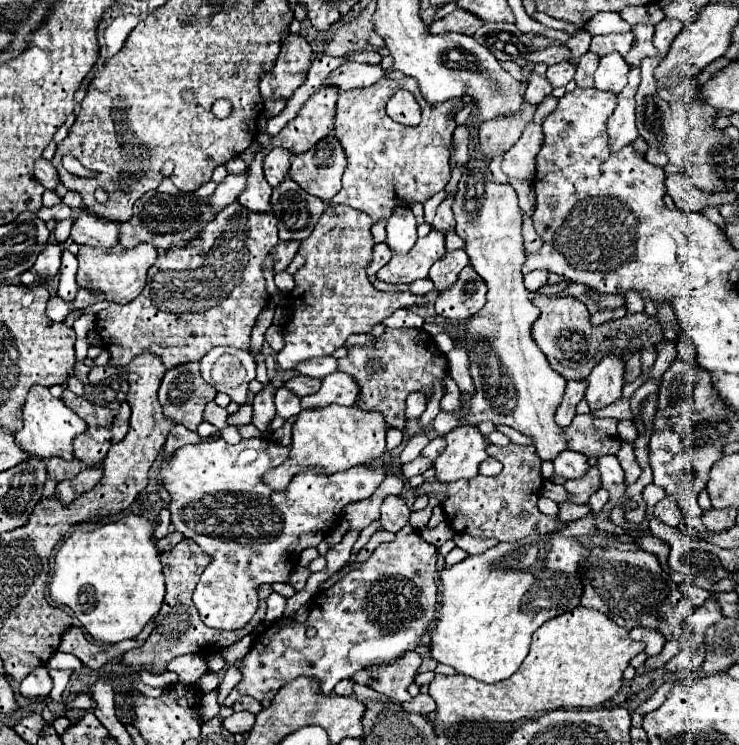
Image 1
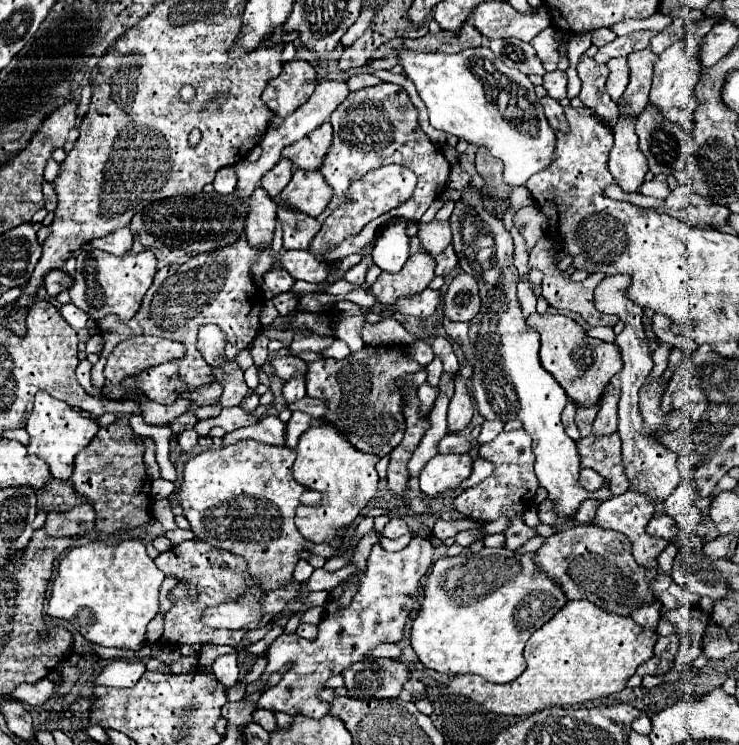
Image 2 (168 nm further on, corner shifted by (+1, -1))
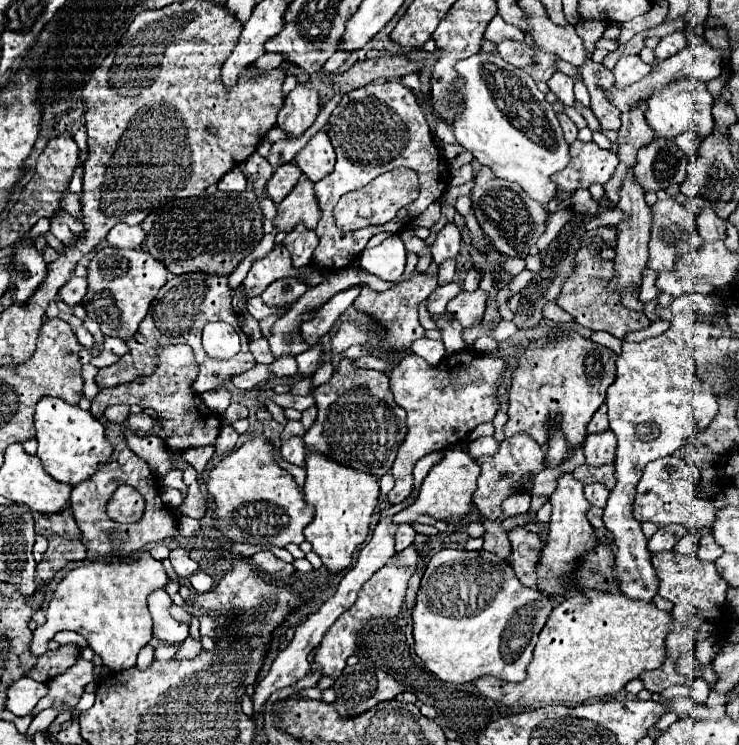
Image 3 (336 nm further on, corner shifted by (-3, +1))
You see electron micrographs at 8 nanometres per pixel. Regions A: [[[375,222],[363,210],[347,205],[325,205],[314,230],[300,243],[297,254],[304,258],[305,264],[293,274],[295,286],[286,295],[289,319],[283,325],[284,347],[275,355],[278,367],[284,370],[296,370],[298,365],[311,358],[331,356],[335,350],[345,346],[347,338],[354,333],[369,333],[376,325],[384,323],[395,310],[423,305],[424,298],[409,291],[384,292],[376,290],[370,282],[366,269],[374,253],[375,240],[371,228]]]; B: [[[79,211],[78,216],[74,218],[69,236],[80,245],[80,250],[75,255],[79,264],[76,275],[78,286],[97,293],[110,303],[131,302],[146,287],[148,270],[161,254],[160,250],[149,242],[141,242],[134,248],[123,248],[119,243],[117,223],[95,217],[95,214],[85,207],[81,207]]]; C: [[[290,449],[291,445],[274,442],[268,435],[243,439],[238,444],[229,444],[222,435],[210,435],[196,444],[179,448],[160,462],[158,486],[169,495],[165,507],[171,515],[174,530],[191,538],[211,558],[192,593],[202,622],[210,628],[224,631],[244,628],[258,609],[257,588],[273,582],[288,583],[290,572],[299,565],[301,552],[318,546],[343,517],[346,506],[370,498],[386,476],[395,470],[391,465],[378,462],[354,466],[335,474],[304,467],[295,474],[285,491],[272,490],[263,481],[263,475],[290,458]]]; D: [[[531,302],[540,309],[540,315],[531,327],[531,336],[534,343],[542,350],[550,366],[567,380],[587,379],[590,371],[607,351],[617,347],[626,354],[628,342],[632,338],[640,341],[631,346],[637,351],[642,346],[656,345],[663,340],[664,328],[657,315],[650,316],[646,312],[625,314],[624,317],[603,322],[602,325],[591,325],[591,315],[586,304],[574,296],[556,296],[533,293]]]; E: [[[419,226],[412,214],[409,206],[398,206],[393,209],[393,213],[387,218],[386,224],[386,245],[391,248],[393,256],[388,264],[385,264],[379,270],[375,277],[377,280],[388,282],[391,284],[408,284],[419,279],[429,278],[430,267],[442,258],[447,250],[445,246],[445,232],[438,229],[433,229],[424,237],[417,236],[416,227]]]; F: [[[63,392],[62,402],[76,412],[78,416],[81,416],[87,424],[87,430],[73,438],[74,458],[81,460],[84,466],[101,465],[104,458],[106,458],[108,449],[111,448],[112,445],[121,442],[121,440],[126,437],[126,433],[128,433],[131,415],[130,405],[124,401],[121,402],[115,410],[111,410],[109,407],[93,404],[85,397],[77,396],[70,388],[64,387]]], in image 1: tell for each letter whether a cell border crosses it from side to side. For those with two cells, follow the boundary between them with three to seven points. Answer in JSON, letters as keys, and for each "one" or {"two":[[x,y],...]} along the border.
{"A":"one","B":{"two":[[118,243],[104,249],[87,244],[80,245]]},"C":"one","D":"one","E":{"two":[[418,237],[407,252],[393,253]]},"F":"one"}

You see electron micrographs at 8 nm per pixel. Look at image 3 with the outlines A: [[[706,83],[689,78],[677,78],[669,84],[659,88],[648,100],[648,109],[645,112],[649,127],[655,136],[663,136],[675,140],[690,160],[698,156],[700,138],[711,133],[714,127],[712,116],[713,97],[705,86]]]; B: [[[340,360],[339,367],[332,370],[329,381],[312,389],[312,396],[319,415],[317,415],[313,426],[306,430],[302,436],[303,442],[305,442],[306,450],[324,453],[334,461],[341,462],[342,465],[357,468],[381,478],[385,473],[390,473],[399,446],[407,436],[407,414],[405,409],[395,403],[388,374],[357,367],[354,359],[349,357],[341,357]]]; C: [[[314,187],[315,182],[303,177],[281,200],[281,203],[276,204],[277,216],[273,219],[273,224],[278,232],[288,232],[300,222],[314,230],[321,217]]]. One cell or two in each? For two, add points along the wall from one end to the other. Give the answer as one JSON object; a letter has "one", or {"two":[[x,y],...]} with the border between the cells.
{"A":{"two":[[699,138],[690,129],[679,132],[674,139]]},"B":"one","C":"one"}

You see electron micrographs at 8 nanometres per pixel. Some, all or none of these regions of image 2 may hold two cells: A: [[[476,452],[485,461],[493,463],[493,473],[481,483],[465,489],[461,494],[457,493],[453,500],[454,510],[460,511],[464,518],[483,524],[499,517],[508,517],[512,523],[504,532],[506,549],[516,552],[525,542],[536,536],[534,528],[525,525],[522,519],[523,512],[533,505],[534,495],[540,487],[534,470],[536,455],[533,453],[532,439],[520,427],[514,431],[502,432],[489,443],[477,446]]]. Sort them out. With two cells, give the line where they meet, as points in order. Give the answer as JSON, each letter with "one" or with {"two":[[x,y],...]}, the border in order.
{"A":"one"}

